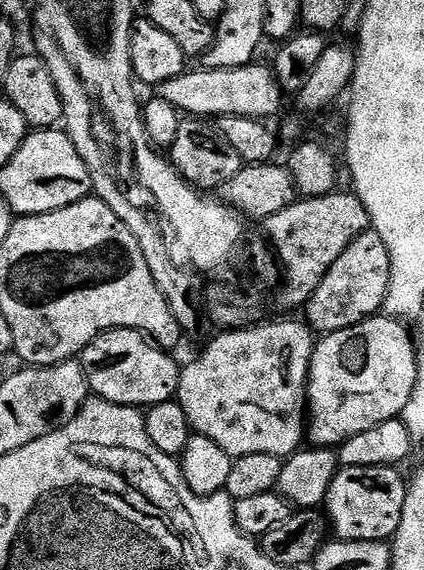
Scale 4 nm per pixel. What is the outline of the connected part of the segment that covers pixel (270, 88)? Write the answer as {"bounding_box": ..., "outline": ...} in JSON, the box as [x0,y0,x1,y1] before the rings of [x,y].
{"bounding_box":[159,62,283,121],"outline":[[[254,62],[242,68],[198,67],[198,72],[187,70],[159,85],[160,99],[171,102],[178,113],[189,118],[220,118],[222,116],[250,116],[264,121],[281,108],[283,93],[272,67]]]}

